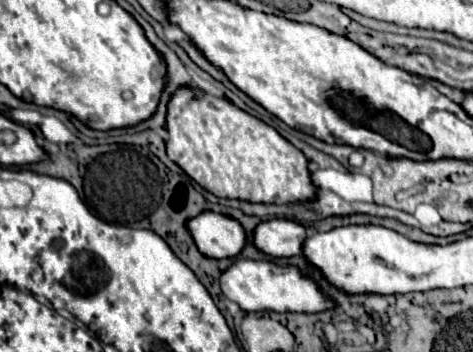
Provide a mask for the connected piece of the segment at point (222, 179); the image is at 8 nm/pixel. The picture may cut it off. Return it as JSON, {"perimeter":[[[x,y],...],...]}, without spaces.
{"perimeter":[[[189,86],[177,88],[167,104],[165,130],[169,134],[165,142],[167,156],[181,166],[189,178],[215,196],[289,204],[311,200],[315,194],[303,152],[287,142],[275,128],[225,98],[201,90],[195,92],[195,88]]]}

